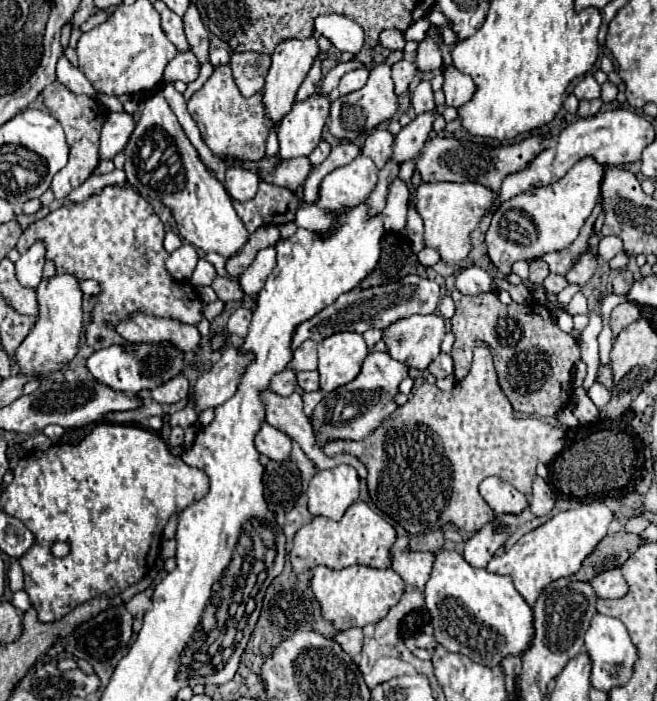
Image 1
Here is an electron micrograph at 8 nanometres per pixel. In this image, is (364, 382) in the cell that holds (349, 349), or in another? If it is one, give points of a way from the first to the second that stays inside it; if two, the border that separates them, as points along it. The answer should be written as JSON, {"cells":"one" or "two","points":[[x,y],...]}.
{"cells":"two","points":[[323,393],[337,390],[340,386],[345,386],[352,382],[360,374],[362,364],[370,350]]}

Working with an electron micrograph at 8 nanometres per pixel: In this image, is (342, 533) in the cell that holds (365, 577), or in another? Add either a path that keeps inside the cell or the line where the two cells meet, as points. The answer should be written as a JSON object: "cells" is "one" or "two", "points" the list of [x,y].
{"cells":"two","points":[[312,571],[316,566],[325,566],[326,568],[336,570],[348,568],[348,566],[353,565],[364,565],[379,569],[386,569],[391,567]]}

